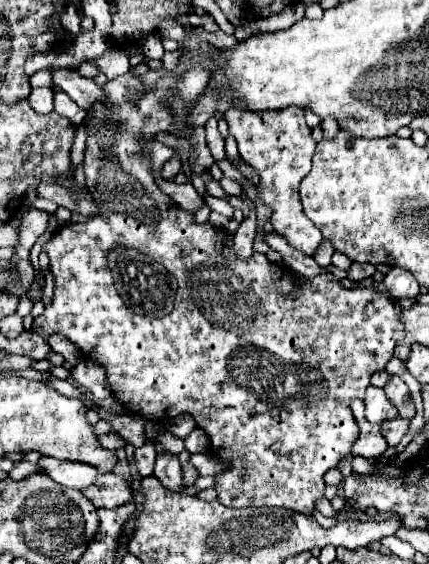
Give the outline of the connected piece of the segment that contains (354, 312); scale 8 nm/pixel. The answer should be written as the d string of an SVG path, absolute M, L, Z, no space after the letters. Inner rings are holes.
M195 63L195 65L187 65L183 71L167 71L163 67L163 69L151 69L139 77L133 73L125 73L113 81L107 81L101 87L105 93L105 101L95 103L93 109L87 111L87 117L83 121L83 127L87 129L87 147L85 147L85 159L83 159L85 185L87 185L87 191L91 193L91 197L99 197L99 213L85 223L63 225L43 245L43 251L49 257L49 271L55 277L55 291L53 291L51 303L45 305L43 315L33 321L33 331L39 333L43 339L47 339L51 335L63 335L81 349L85 359L93 359L93 361L101 363L107 369L107 375L109 375L107 379L109 379L113 397L117 401L125 403L129 409L137 409L139 413L143 413L141 417L147 417L149 421L159 421L159 419L167 421L179 413L193 415L197 425L201 425L201 429L209 435L211 449L215 449L215 457L219 457L227 463L227 471L221 471L215 475L217 499L225 507L233 507L233 509L241 509L241 507L285 507L291 511L301 511L305 515L313 515L313 511L317 511L317 499L321 499L325 495L323 475L331 467L337 467L339 461L351 453L351 447L355 445L357 435L359 435L357 423L355 423L353 413L349 409L349 401L365 397L365 389L371 381L371 375L385 367L395 345L401 341L401 323L397 321L399 309L385 295L379 295L371 289L343 289L339 285L339 279L331 273L321 273L313 279L305 279L305 281L297 283L297 287L295 287L295 283L291 279L293 271L287 267L277 267L277 265L269 263L269 259L261 253L253 253L251 259L239 261L237 255L231 251L233 237L227 231L215 229L209 223L197 225L193 221L193 215L181 211L177 207L177 203L173 203L173 199L169 199L169 195L165 195L159 189L159 185L155 183L155 179L151 175L151 161L149 161L147 153L143 151L143 145L147 141L155 141L153 135L157 135L159 131L173 129L177 125L177 121L181 119L183 111L195 99L199 99L205 93L211 77L213 77L213 73L207 67L203 67L201 63ZM117 247L137 249L145 255L151 255L171 275L175 275L175 279L179 281L179 293L175 297L175 307L167 317L147 319L147 317L131 313L129 307L125 307L123 299L117 295L117 291L113 287L113 279L111 279L111 273L107 267L107 257Z

